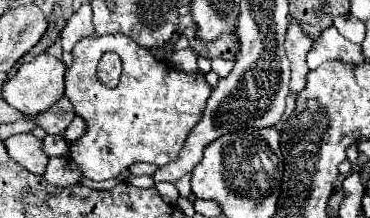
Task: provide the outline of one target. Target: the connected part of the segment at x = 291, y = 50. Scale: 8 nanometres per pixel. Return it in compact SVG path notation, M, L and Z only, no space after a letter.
M290 17L290 27L286 33L286 53L290 59L290 67L292 67L292 91L302 91L302 87L306 87L306 75L308 75L308 65L306 65L306 55L310 51L310 37L306 37L306 33L302 31L302 25Z

